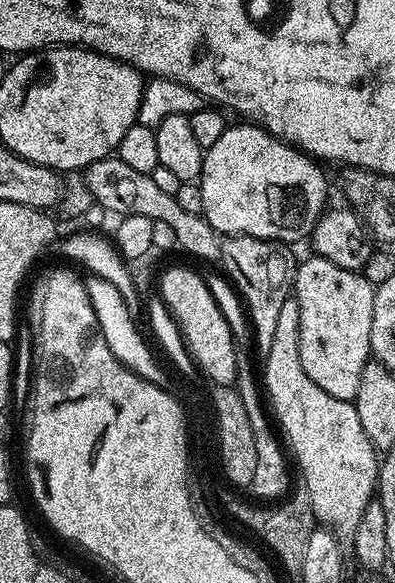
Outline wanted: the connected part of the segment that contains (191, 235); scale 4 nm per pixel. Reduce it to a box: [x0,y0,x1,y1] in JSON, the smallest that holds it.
[84,156,220,258]

